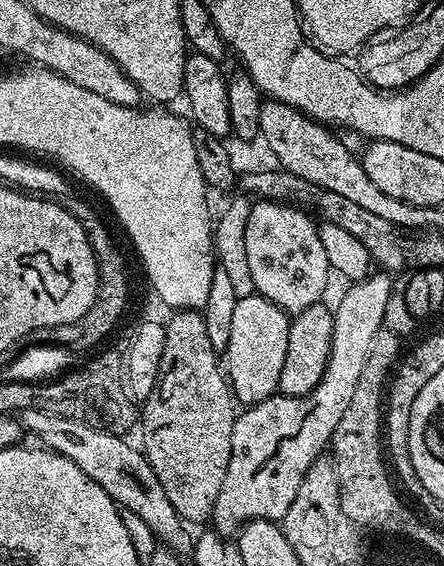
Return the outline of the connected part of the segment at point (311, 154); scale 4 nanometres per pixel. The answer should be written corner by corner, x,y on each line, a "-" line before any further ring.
266,99
259,111
259,136
265,139
279,168
314,183
328,191
345,196
363,209
395,226
410,231
421,230
420,221
428,221
428,206
417,206
396,199
379,190
366,174
363,162
332,133
325,124
299,112
292,105

